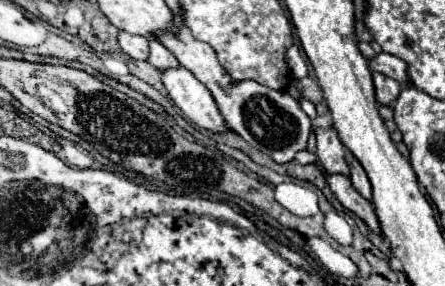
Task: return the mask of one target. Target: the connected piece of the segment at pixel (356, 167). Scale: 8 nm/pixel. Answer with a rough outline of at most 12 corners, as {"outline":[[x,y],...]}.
{"outline":[[349,150],[349,178],[363,198],[371,200],[371,184],[363,166]]}

